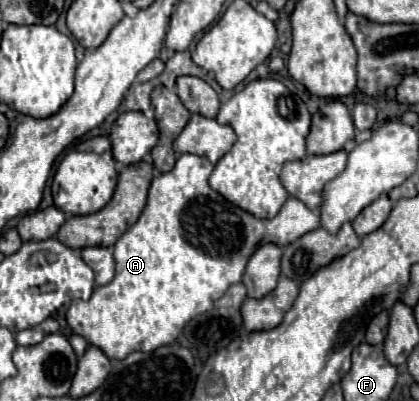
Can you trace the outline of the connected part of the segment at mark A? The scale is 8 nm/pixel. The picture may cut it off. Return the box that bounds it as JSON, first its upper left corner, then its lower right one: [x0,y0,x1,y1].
[67,153,319,359]

